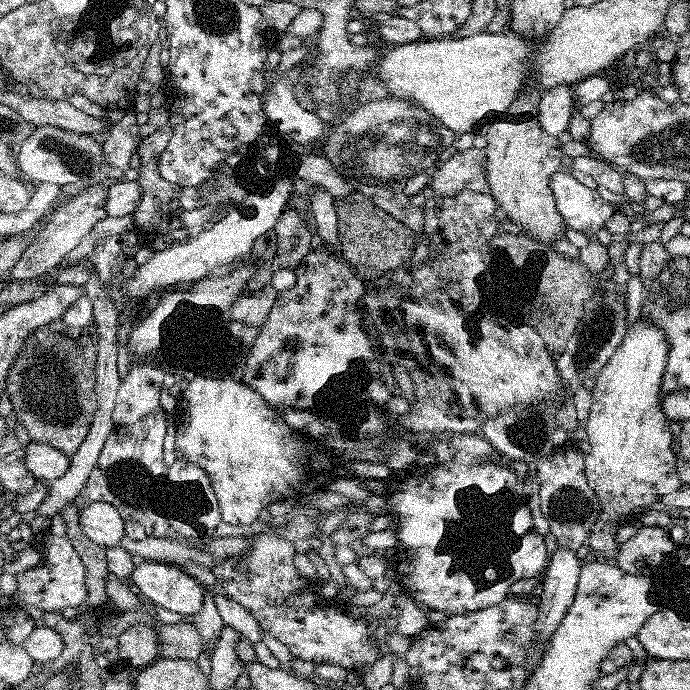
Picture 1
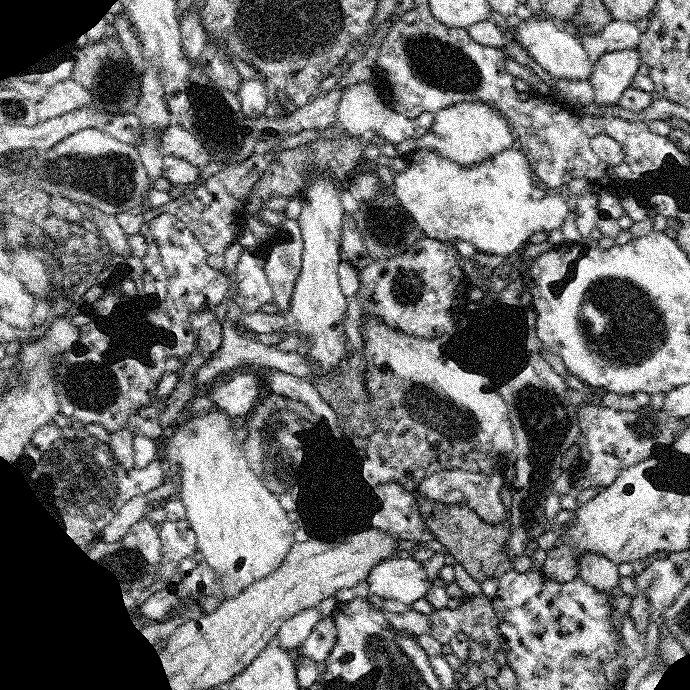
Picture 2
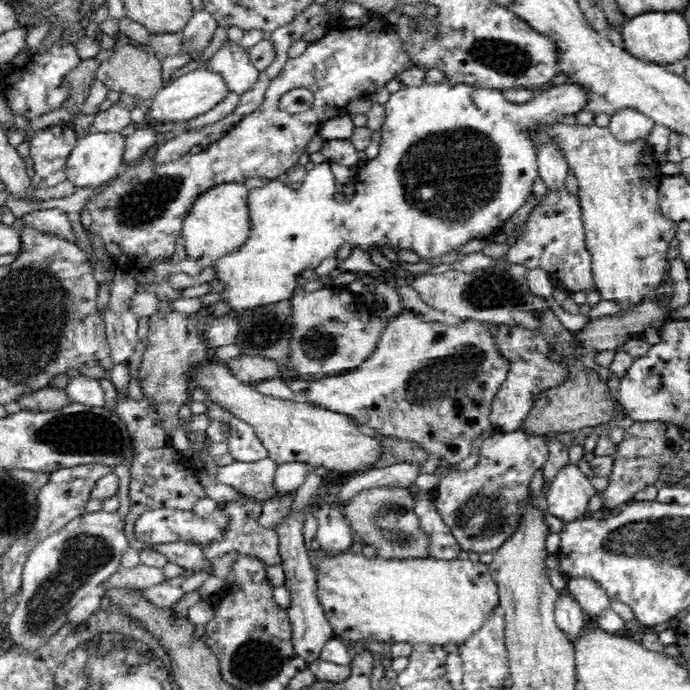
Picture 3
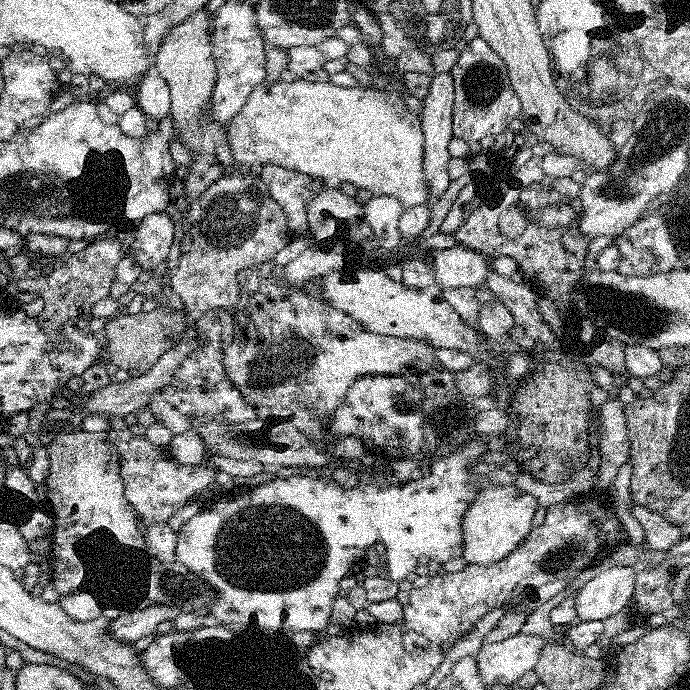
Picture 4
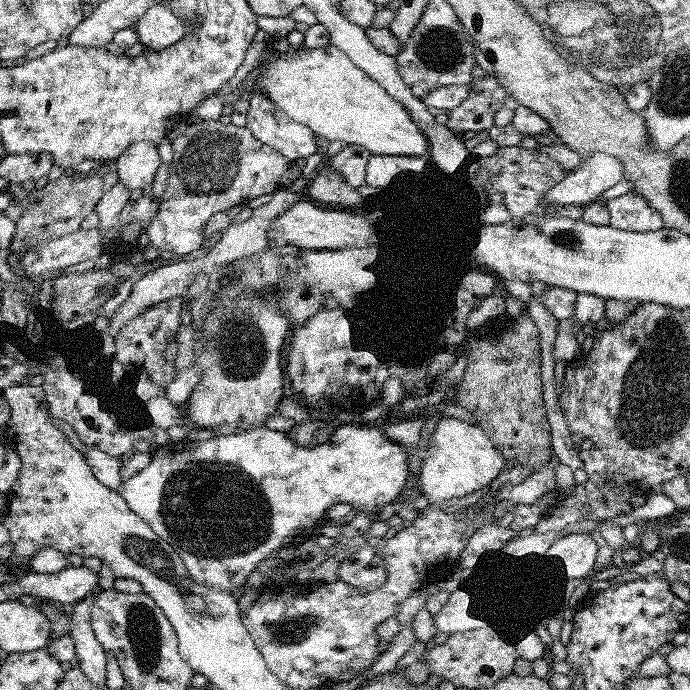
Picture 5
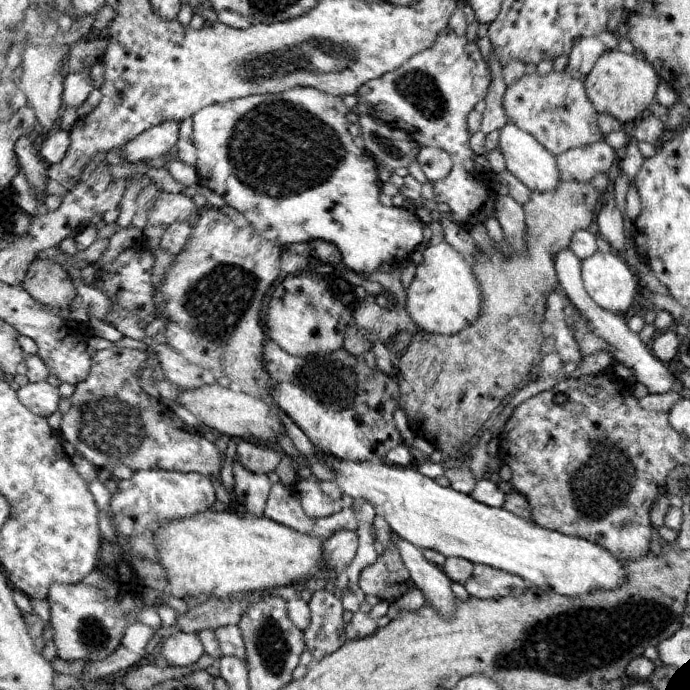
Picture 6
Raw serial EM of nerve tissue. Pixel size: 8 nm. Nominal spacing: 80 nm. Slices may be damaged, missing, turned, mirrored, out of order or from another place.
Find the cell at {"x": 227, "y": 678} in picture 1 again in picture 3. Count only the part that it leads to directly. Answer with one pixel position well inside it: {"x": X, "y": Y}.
{"x": 231, "y": 60}

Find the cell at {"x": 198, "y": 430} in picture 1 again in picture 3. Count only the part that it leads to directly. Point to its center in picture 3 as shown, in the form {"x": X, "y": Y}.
{"x": 454, "y": 161}

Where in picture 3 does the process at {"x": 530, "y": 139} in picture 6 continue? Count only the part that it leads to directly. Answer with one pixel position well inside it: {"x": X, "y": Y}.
{"x": 182, "y": 99}

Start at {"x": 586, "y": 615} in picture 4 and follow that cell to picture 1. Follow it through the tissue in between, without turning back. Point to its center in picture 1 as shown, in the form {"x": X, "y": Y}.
{"x": 102, "y": 524}

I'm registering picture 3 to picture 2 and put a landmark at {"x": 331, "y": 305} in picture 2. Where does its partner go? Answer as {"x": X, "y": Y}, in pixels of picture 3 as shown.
{"x": 296, "y": 418}

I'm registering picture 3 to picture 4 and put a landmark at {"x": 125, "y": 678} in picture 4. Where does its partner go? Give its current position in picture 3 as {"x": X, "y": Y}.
{"x": 585, "y": 43}

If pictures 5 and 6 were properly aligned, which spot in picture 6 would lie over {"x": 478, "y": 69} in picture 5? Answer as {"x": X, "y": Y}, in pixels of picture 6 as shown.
{"x": 310, "y": 657}

